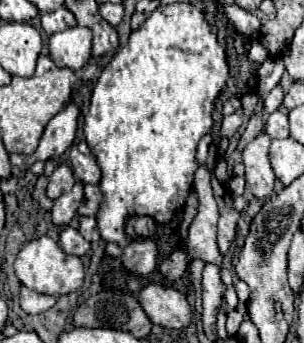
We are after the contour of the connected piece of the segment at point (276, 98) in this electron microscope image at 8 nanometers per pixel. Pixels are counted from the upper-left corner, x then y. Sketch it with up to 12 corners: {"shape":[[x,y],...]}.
{"shape":[[277,84],[265,96],[265,112],[275,112],[283,104],[283,86]]}

